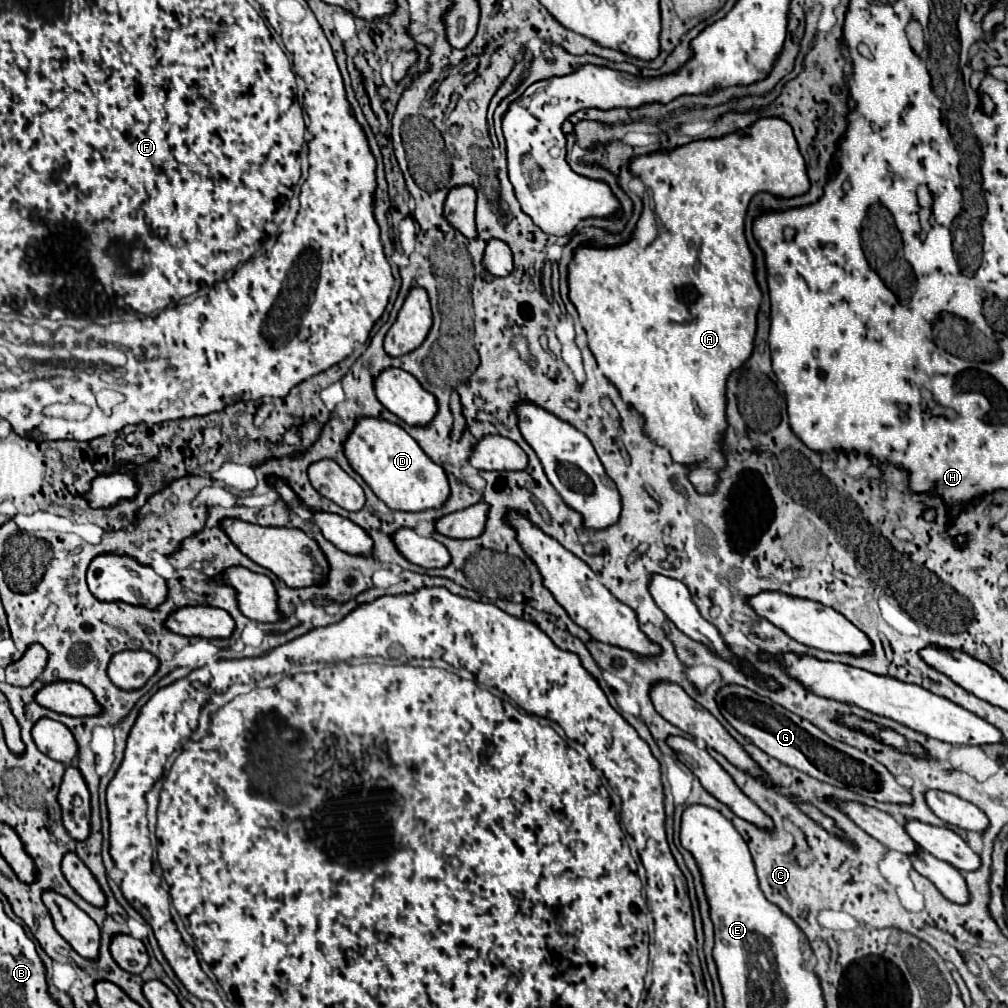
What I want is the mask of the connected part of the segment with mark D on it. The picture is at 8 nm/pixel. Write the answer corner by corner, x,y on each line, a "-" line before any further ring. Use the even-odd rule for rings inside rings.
360,418
344,444
344,452
352,468
390,510
422,512
428,508
442,508
450,496
450,484
444,468
432,462
418,442
392,422

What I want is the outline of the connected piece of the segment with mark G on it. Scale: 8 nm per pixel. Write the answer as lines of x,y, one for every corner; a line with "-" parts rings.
724,686
716,702
720,704
720,712
724,718
746,738
750,738
760,750
780,760
786,766
792,766
820,782
832,784
836,788
848,788
860,796
874,798
876,802
890,804
912,804
914,798
908,788
900,786
896,778
888,772
884,764
870,758
866,752
848,746
840,740
832,740
826,732
810,724
808,720
788,712
786,708
774,704
770,698
758,696
756,692
740,686

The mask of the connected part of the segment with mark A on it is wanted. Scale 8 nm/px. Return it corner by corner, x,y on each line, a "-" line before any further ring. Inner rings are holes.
766,118
758,120
754,126
748,128
746,134
728,134
718,140
696,140
686,146
676,148
674,152
656,152
648,156
638,156
632,160
630,170
646,184
646,192
642,196
644,210
642,218
636,224
634,238
620,246
620,248
608,248
608,250
596,250
596,248
578,248
574,254
574,260
570,264
568,284
570,284
570,300
574,302
582,326
588,334
588,346
598,362
598,368
608,378
608,382
618,390
622,400
626,400
644,420
644,434
654,442
670,450
672,460
676,464
682,464
688,472
688,480
694,484
694,488
700,494
714,494
716,484
720,482
720,470
726,466
726,456
720,450
720,436
728,428
726,420
726,382
730,374
740,368
754,350
754,334
756,334
756,312
760,304
760,290
754,280
754,258
746,244
744,236
744,218
748,204
754,194
758,192
770,192
776,198
794,198
802,196
810,188
810,180
806,174
804,158
800,156
796,138
792,134
790,124
784,124
784,120
778,118

